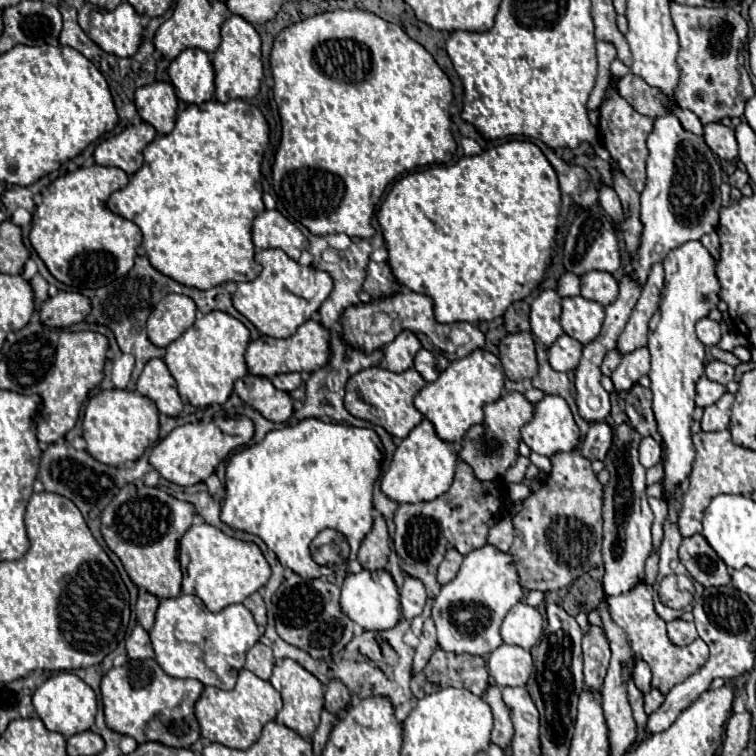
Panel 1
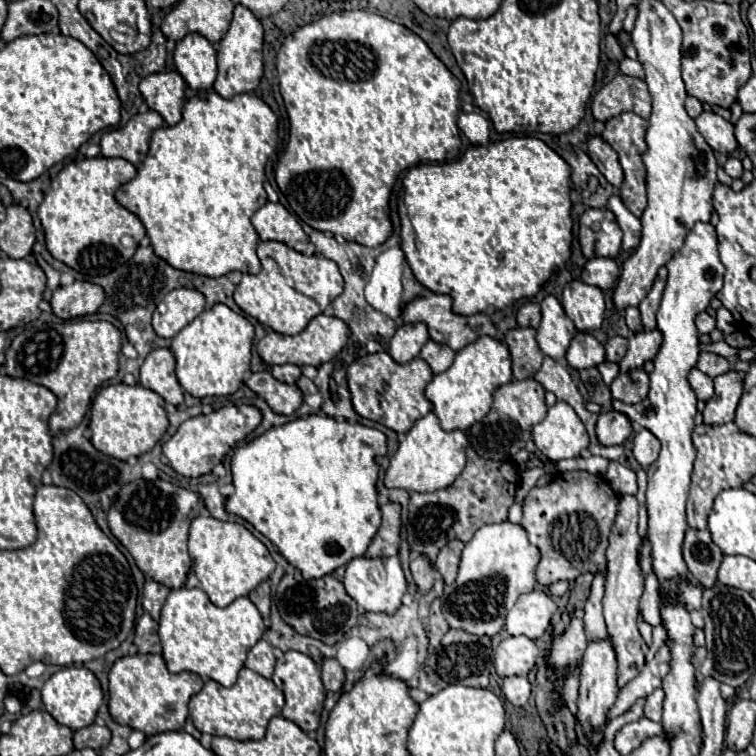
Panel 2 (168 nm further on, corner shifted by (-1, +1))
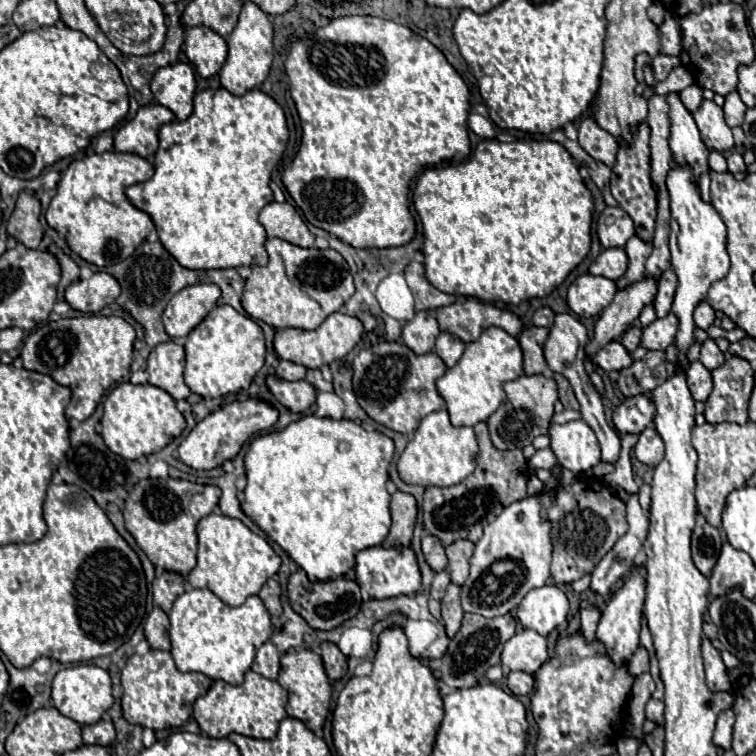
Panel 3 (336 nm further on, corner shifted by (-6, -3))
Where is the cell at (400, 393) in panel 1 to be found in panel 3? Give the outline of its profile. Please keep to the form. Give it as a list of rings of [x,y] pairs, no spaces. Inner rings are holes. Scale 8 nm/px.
[[[382,341],[376,347],[362,349],[354,363],[354,393],[360,407],[380,425],[410,435],[416,431],[422,417],[444,409],[444,399],[436,391],[436,379],[448,369],[434,353],[416,355],[402,341]]]

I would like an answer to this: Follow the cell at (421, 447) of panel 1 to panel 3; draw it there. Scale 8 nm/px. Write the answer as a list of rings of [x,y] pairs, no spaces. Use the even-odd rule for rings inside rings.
[[[440,409],[430,415],[426,415],[418,429],[414,431],[414,437],[406,445],[404,453],[398,459],[398,473],[406,483],[414,485],[436,485],[436,487],[448,487],[456,485],[462,479],[466,479],[474,467],[476,467],[476,455],[478,455],[478,443],[472,427],[454,427],[448,419],[448,411]]]

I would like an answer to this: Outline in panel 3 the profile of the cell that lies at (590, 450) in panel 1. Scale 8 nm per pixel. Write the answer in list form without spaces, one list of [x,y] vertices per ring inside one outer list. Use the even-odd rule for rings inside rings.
[[[650,393],[624,399],[614,411],[614,425],[620,433],[642,433],[654,419],[656,407]]]

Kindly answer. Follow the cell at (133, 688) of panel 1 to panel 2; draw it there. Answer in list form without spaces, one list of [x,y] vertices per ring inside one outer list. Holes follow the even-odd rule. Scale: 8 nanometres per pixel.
[[[127,655],[109,671],[109,713],[115,723],[129,725],[145,735],[161,731],[181,731],[189,715],[187,705],[193,693],[203,687],[195,673],[169,673],[165,663],[161,671],[161,655]]]

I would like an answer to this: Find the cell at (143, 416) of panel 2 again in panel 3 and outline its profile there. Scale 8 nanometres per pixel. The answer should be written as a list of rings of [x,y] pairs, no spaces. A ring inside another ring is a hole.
[[[120,383],[116,385],[110,395],[104,401],[104,415],[100,421],[100,435],[108,449],[118,453],[124,459],[140,459],[142,455],[152,455],[164,449],[172,439],[180,437],[182,431],[186,429],[186,419],[184,415],[176,409],[176,401],[160,387],[144,383],[144,385],[134,385],[134,383]]]

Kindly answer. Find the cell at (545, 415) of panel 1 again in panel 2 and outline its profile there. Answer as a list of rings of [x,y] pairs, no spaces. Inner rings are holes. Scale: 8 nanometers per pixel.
[[[565,401],[549,407],[545,419],[531,427],[531,437],[537,449],[553,461],[579,457],[589,445],[585,425]]]

